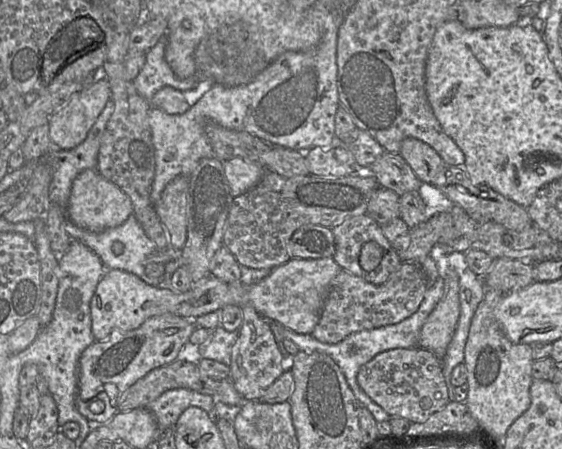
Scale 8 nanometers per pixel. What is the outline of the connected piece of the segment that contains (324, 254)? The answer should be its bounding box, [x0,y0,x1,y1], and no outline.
[287,224,336,258]

